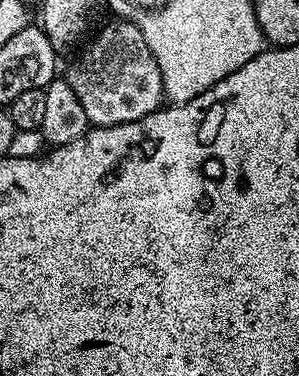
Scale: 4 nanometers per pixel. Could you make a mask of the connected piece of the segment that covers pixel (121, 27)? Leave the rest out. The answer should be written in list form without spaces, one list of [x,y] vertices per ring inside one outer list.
[[[115,18],[112,21],[112,24],[105,25],[99,33],[98,31],[94,33],[95,41],[72,62],[71,69],[65,72],[65,79],[69,82],[69,86],[73,86],[73,94],[77,94],[82,108],[85,109],[88,125],[96,128],[137,122],[164,107],[165,104],[161,70],[149,46],[145,46],[145,34],[141,34],[139,27],[130,19]]]

